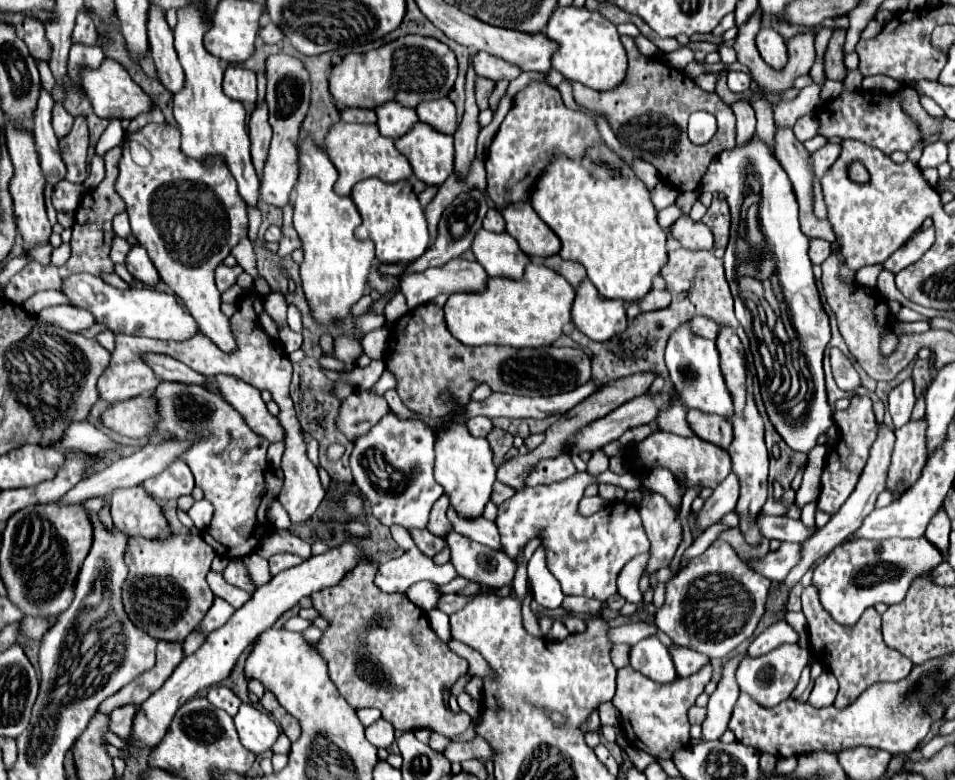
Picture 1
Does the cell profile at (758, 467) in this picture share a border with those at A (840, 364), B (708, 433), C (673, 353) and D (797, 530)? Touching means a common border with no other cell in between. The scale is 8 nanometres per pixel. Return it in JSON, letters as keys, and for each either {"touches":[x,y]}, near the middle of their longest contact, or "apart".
{"A":"apart","B":{"touches":[732,433]},"C":{"touches":[723,379]},"D":{"touches":[756,525]}}

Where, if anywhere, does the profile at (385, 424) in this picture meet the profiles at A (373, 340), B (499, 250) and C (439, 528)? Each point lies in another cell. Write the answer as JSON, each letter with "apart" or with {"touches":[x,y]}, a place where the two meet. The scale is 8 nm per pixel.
{"A":"apart","B":"apart","C":{"touches":[431,508]}}

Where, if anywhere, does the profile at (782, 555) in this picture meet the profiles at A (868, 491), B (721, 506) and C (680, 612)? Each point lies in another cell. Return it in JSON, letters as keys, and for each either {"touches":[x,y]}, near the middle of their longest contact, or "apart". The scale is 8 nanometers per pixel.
{"A":{"touches":[795,564]},"B":"apart","C":{"touches":[756,571]}}

